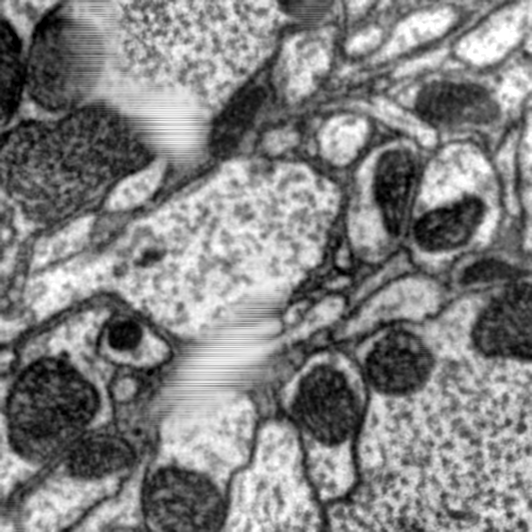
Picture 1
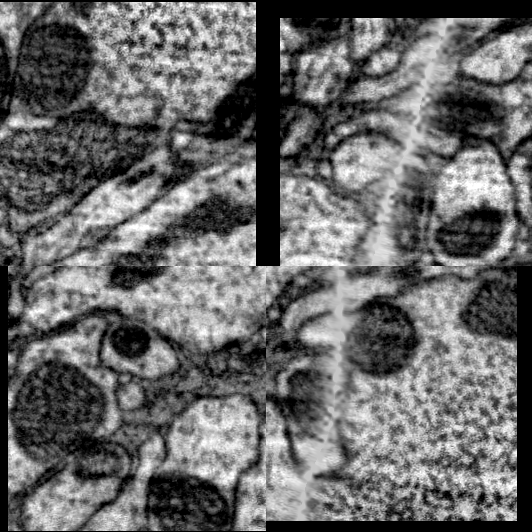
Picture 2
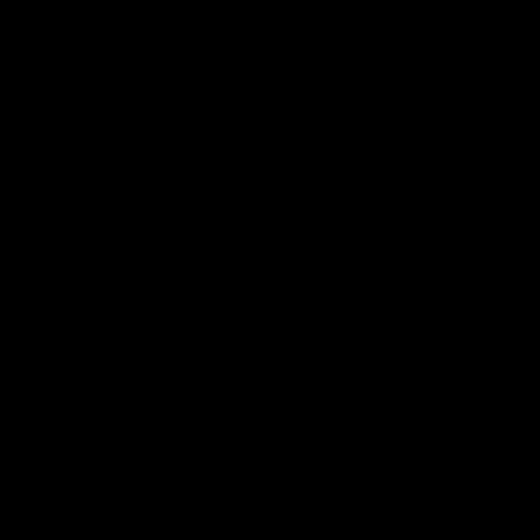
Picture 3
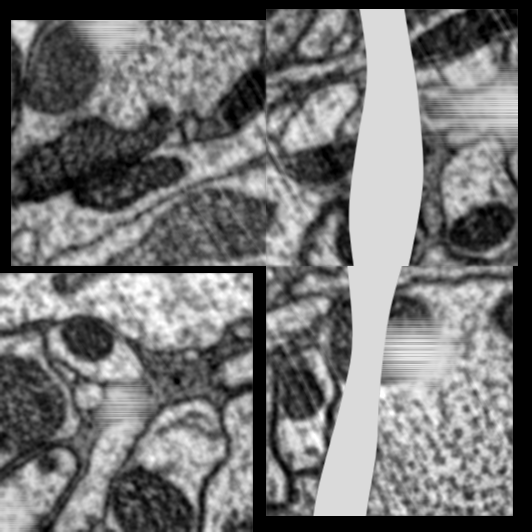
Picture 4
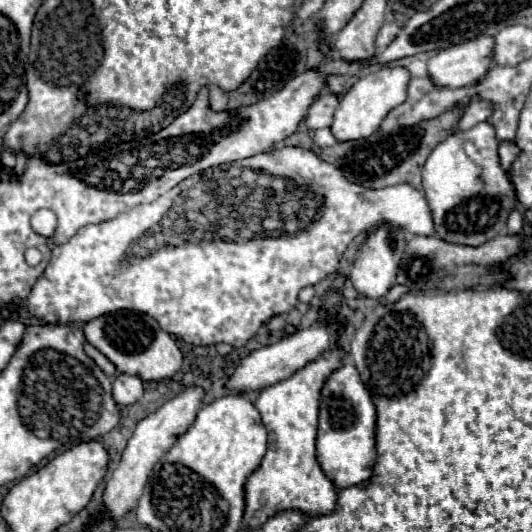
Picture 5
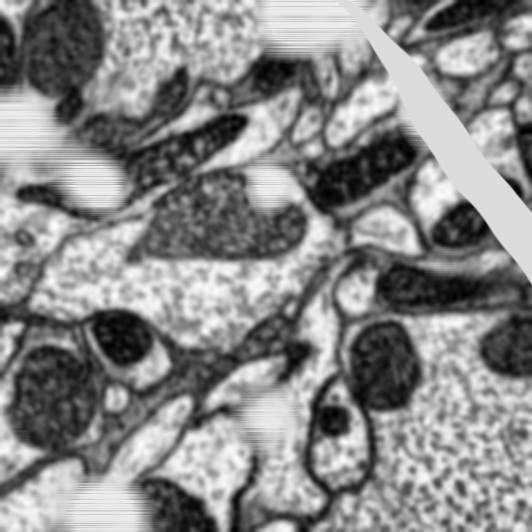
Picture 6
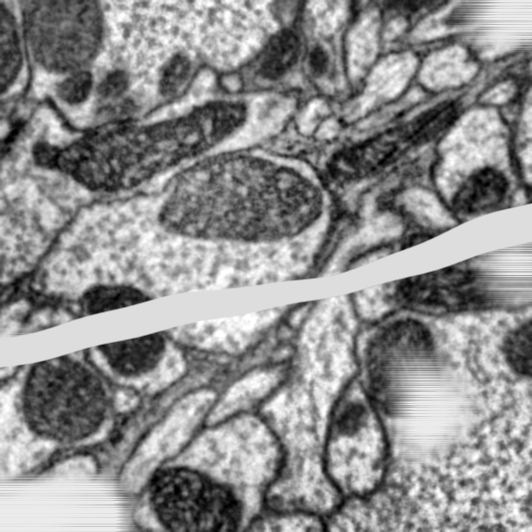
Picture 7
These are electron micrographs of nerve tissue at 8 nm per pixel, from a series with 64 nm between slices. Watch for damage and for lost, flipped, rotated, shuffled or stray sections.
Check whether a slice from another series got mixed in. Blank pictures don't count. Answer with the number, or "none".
none

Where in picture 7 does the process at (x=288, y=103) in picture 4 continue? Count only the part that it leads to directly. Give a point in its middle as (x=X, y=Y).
(x=314, y=112)

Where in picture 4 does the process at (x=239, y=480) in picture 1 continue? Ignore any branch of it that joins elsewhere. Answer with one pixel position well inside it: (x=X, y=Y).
(x=247, y=489)

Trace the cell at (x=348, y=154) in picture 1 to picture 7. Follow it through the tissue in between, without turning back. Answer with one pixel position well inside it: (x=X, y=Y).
(x=393, y=73)

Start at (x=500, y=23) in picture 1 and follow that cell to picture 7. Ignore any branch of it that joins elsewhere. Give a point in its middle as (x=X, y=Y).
(x=449, y=69)

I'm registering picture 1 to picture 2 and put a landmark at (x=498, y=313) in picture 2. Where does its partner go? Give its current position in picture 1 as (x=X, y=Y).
(x=511, y=332)

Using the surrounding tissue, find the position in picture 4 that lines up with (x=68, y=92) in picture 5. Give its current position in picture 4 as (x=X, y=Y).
(x=60, y=111)

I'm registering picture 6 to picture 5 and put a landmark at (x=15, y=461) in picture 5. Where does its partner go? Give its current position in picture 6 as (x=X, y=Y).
(x=0, y=474)

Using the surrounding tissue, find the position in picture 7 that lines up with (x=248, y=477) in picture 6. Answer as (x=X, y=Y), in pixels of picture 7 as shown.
(x=267, y=470)

